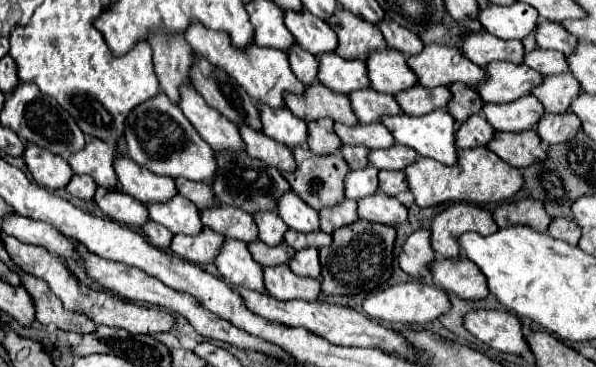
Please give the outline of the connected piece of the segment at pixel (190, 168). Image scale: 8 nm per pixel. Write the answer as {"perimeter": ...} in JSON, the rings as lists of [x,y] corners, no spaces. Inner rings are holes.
{"perimeter":[[[159,93],[157,97],[141,103],[139,107],[135,107],[135,111],[131,111],[125,123],[125,141],[127,155],[155,175],[167,175],[171,179],[185,177],[189,181],[207,185],[213,183],[217,169],[213,149],[199,137],[195,127],[187,121],[181,109],[167,99],[165,93]]]}

